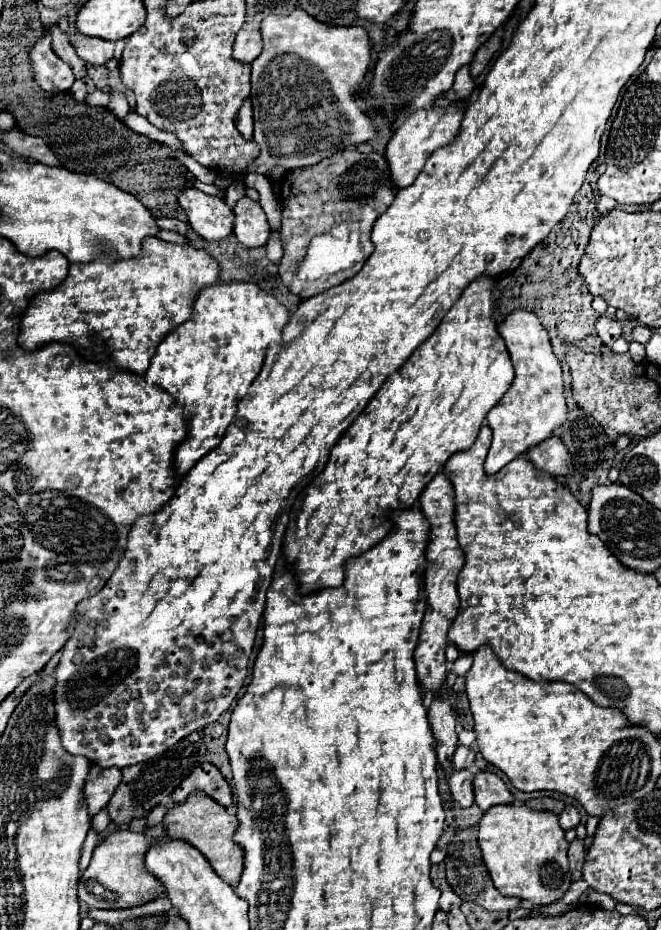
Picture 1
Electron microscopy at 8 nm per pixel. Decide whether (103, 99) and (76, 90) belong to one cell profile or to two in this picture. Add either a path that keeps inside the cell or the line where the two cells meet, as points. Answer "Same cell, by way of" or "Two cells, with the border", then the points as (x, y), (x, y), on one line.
Two cells, with the border (85, 101), (89, 94), (92, 94), (93, 92), (95, 92), (95, 90), (97, 90)

